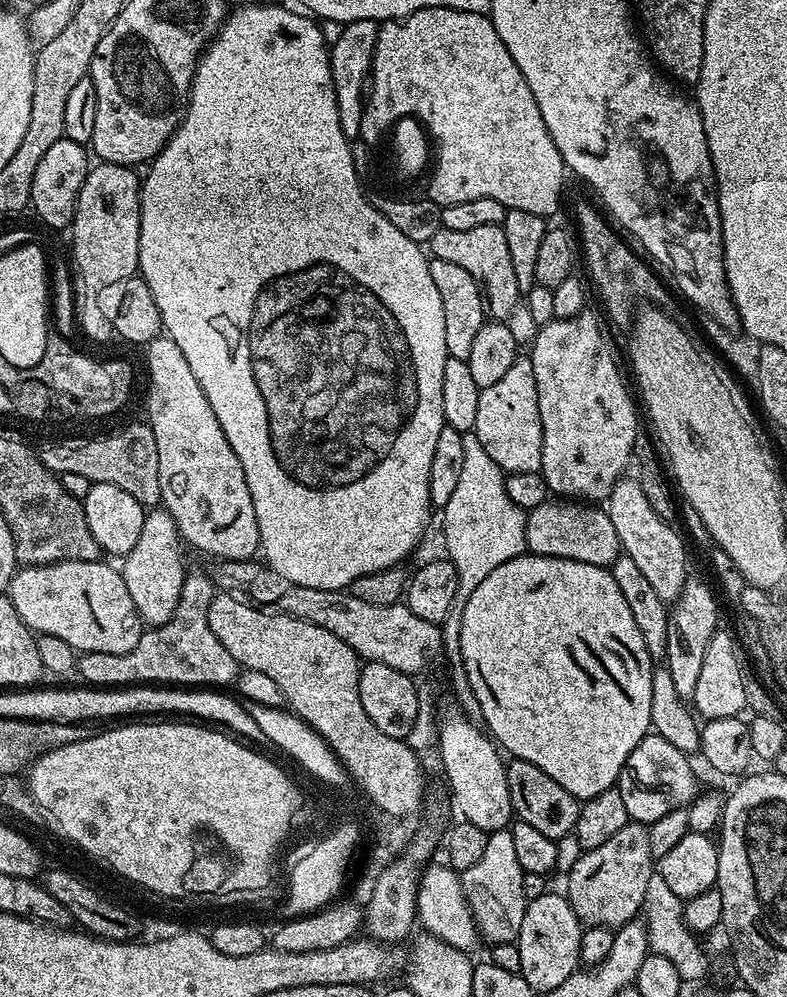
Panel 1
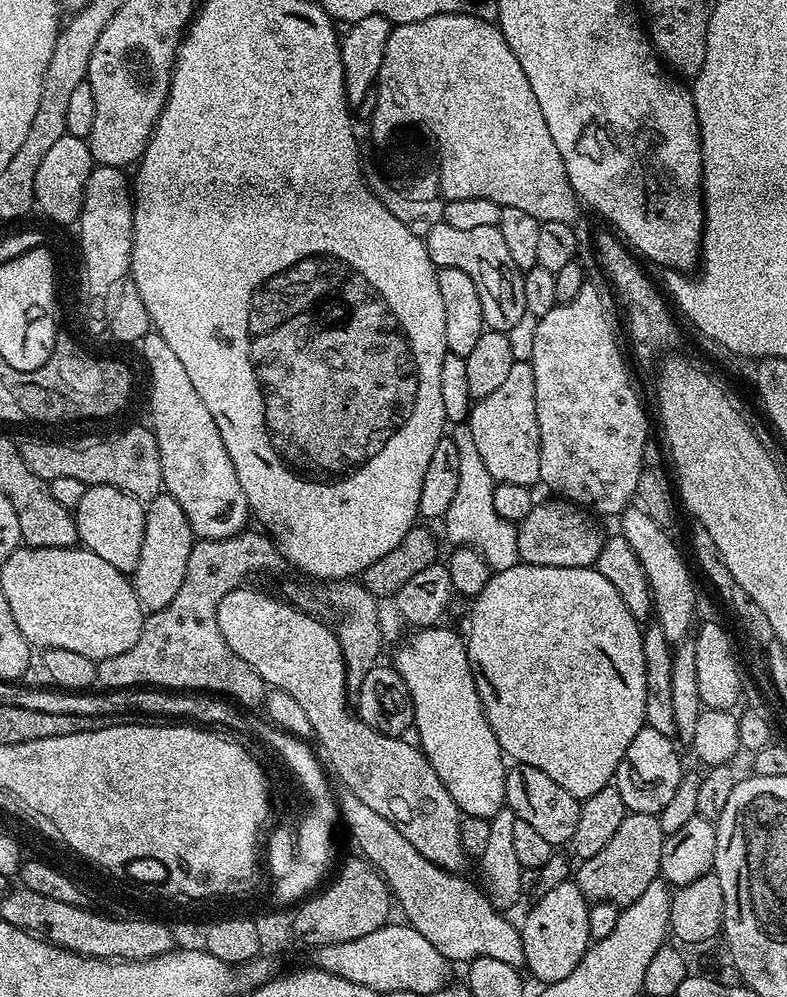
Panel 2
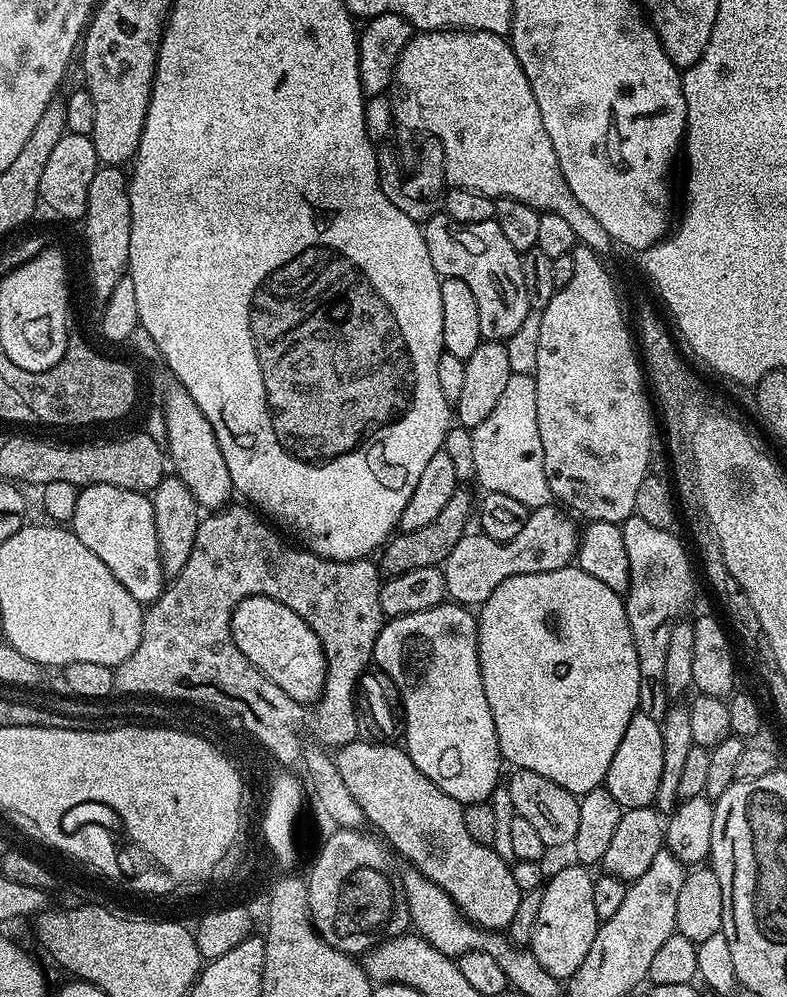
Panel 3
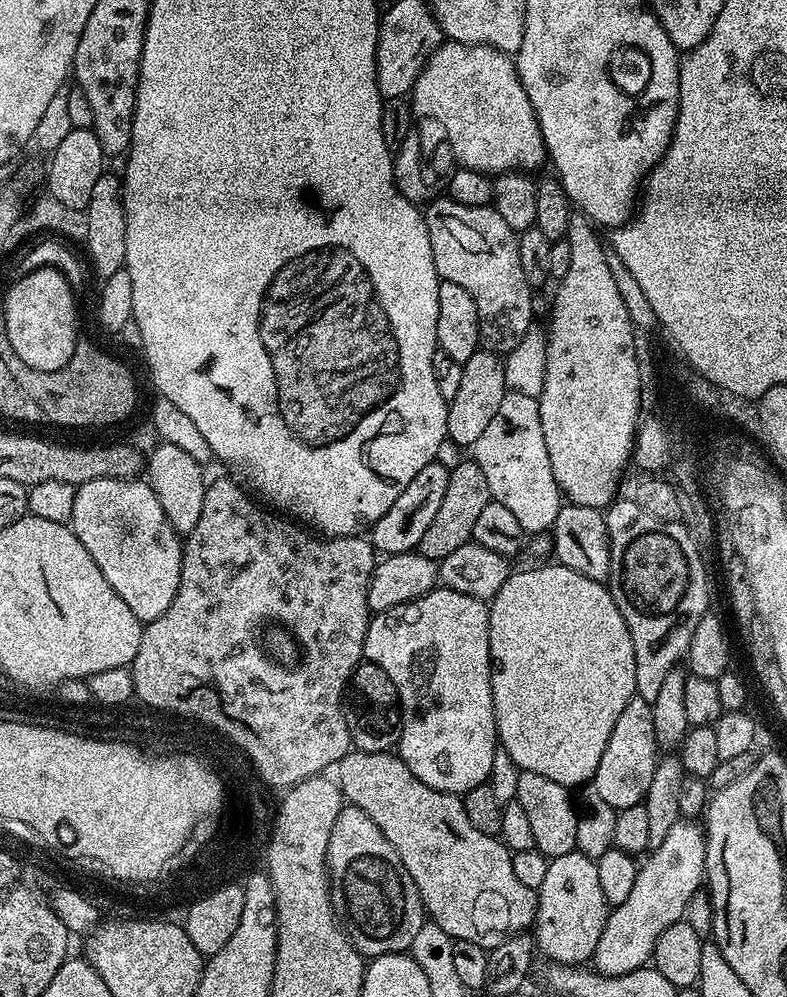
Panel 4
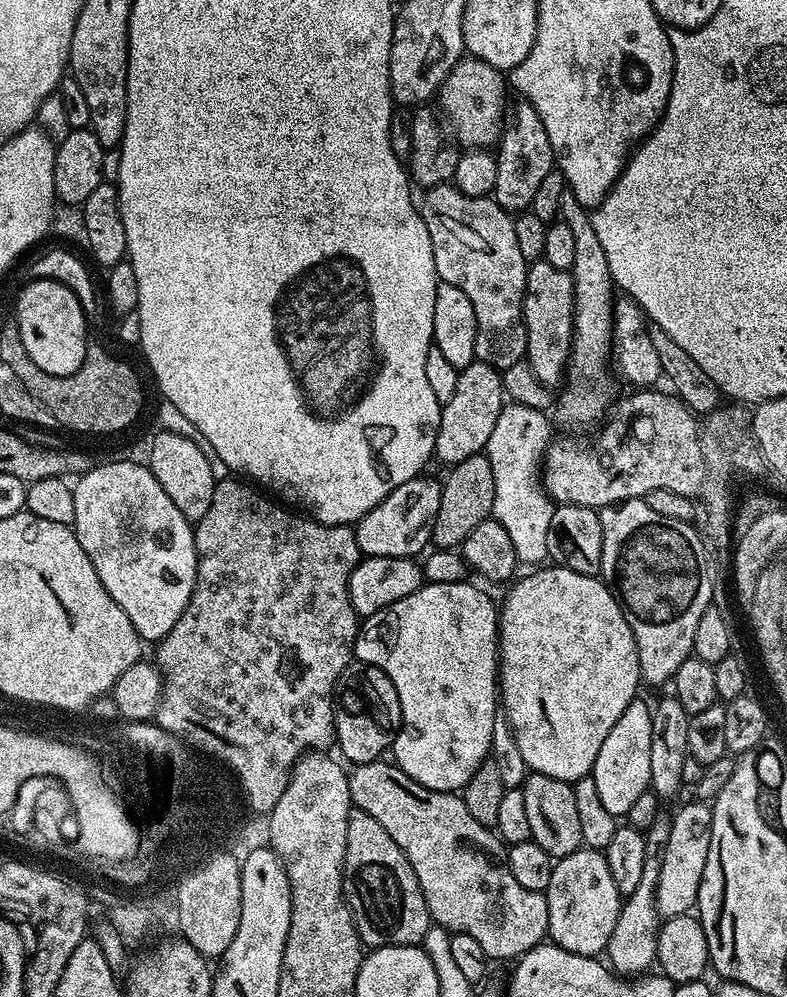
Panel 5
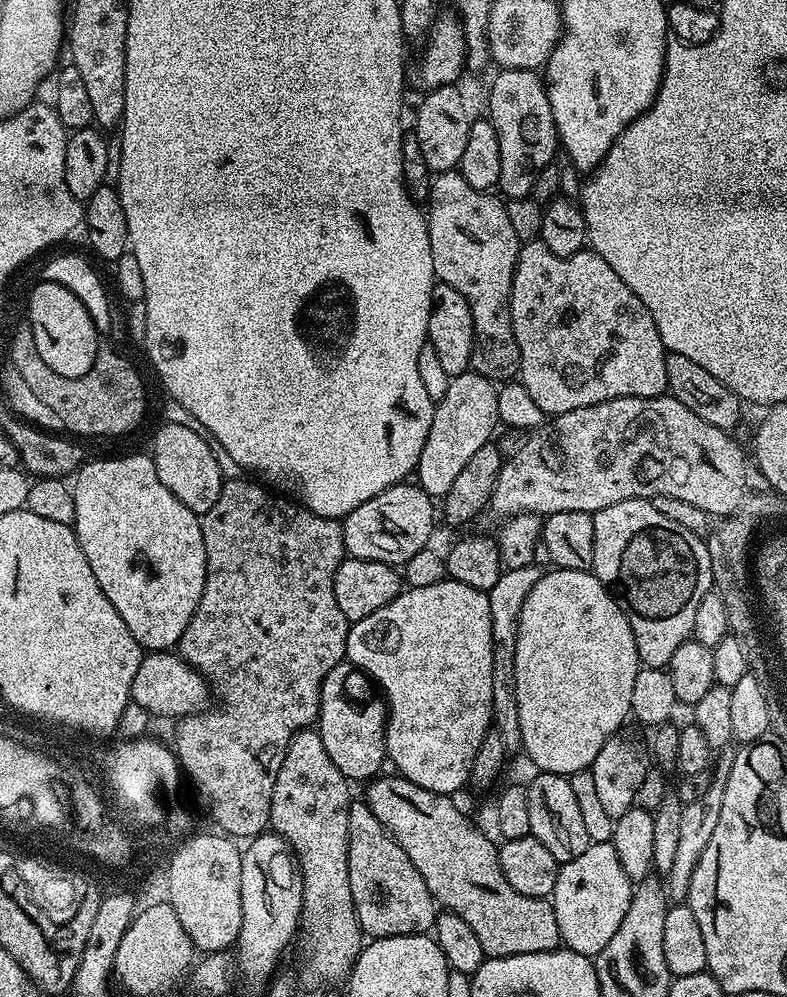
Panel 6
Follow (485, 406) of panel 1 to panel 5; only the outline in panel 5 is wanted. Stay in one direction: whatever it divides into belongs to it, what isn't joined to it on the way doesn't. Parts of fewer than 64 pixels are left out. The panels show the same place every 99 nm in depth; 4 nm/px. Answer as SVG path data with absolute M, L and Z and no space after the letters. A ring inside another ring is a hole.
M505 403L498 414L498 422L494 422L494 430L490 430L486 449L490 470L494 470L491 519L506 526L506 534L510 534L510 542L514 542L516 558L521 565L540 566L549 559L546 533L550 531L554 501L542 483L542 461L554 433L546 416L543 411L526 405Z

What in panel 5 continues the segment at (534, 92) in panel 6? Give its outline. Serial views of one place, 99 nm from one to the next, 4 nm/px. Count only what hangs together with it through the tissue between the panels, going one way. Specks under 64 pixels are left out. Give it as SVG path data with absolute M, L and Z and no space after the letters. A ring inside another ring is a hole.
M520 102L513 112L511 109L510 119L498 141L495 153L498 182L494 199L510 214L529 211L542 178L554 171L550 138L546 138L546 126L542 126L542 118L538 118L538 110L534 110L532 104Z

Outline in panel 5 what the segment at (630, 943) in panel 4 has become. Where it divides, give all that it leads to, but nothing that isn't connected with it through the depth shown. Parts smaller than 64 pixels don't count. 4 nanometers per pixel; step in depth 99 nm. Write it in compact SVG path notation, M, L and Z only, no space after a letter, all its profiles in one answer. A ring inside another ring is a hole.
M691 802L680 808L670 826L669 842L661 858L660 881L656 886L656 906L661 917L683 916L696 908L702 874L712 841L712 809L704 802Z

